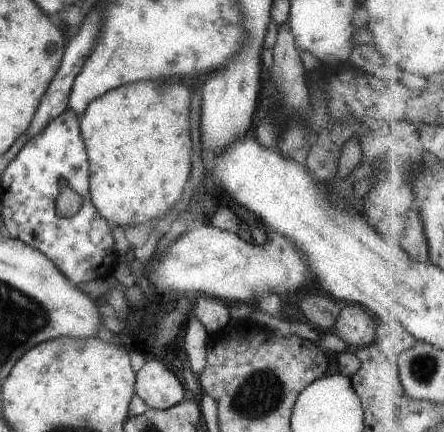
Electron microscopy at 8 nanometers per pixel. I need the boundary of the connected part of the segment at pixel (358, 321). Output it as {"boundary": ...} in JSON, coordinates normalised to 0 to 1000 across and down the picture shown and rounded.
{"boundary":[[[782,706],[768,715],[748,769],[782,794],[782,810],[804,810],[847,789],[849,748],[822,715]]]}

